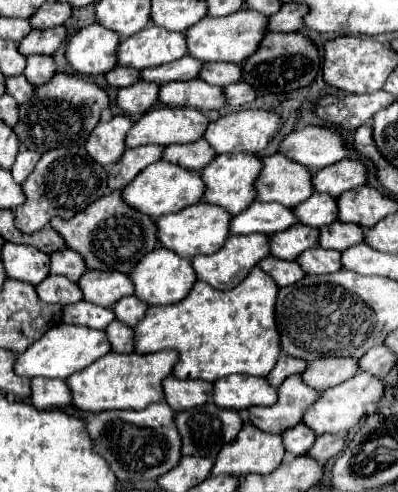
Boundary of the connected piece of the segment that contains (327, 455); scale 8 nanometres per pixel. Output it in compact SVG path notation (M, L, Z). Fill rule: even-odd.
M321 434L319 440L313 444L313 448L309 450L309 456L325 464L331 458L335 458L343 450L343 446L345 446L345 438L341 438L339 434Z

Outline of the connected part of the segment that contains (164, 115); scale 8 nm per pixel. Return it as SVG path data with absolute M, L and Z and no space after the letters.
M153 108L133 124L127 148L143 144L187 144L199 140L209 126L209 116L195 108Z

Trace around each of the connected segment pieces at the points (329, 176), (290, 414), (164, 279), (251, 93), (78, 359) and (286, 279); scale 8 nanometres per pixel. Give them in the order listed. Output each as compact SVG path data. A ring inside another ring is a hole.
M345 158L329 168L319 170L313 176L313 188L317 192L327 192L331 196L341 196L347 190L363 186L367 180L367 168L359 160Z
M301 374L289 376L279 386L279 400L273 406L249 408L251 422L263 432L285 432L303 420L305 410L319 400L319 392L307 386Z
M159 246L153 252L149 252L149 256L145 256L145 260L141 260L141 264L137 264L137 268L131 274L131 280L135 284L135 296L141 298L143 302L147 302L149 306L157 306L157 304L179 302L193 288L197 274L195 274L189 258L177 256L169 248Z
M243 80L241 82L235 82L235 84L229 84L225 88L225 94L227 94L227 104L233 106L233 108L239 108L243 104L249 104L249 102L253 102L257 98L255 88L251 84L243 82Z
M59 324L49 328L41 340L31 344L23 354L17 356L15 362L15 372L25 378L35 378L35 376L45 376L45 378L69 378L75 372L85 370L89 364L99 360L111 352L111 342L105 334L105 330L95 330L87 326L77 326L77 324Z
M267 256L265 260L261 260L259 268L263 268L263 272L271 272L271 276L279 286L291 286L305 276L303 268L297 262L289 262L281 258L277 260L275 256Z

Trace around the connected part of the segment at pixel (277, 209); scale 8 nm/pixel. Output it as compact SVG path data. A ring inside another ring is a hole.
M255 202L249 206L249 210L237 214L231 220L231 234L275 234L283 232L297 224L297 216L293 214L293 208L287 208L277 202Z

